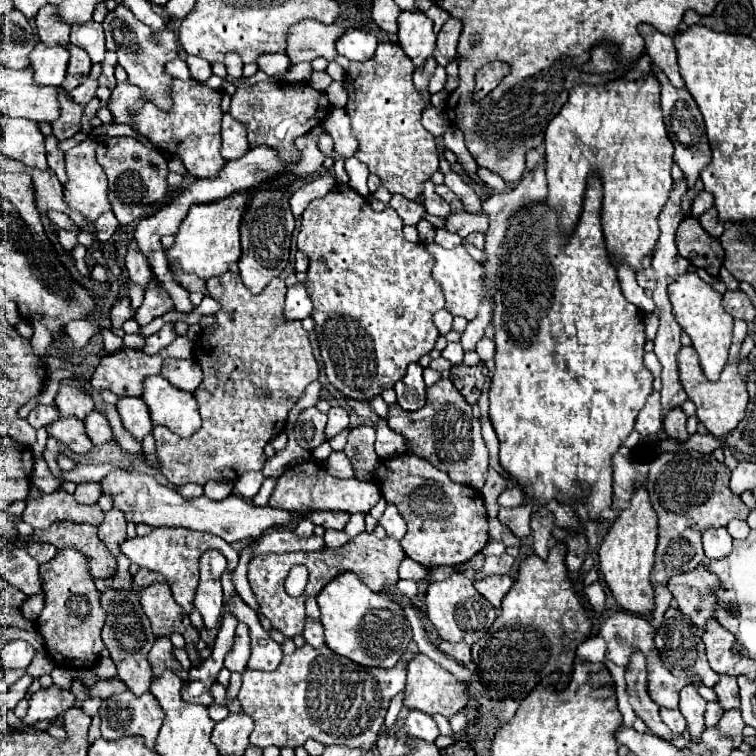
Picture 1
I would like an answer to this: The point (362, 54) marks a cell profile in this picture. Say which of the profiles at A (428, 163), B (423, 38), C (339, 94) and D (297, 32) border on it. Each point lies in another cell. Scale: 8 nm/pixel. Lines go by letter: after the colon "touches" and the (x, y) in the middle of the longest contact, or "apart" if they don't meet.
A: touches (367, 59)
B: apart
C: apart
D: touches (336, 40)

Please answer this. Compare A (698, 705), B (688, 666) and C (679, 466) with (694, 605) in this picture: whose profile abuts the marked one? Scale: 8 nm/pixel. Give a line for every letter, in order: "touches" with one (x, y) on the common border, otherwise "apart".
A: apart
B: touches (688, 617)
C: touches (683, 571)

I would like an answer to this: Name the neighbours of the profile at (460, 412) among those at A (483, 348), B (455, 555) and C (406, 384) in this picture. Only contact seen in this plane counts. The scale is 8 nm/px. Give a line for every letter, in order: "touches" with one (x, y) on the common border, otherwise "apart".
A: apart
B: touches (444, 471)
C: touches (417, 409)

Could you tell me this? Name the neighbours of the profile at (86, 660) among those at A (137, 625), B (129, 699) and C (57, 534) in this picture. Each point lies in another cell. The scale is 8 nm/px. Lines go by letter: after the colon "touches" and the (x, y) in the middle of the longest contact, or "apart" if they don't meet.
A: touches (104, 622)
B: apart
C: touches (83, 556)

